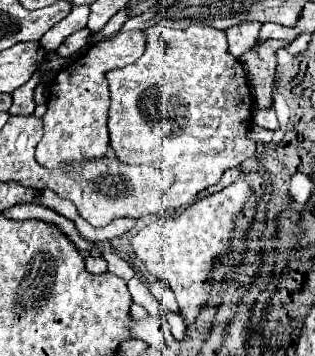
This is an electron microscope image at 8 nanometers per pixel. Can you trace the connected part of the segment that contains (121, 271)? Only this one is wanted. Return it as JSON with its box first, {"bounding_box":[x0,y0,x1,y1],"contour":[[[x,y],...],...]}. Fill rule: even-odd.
{"bounding_box":[103,253,135,283],"contour":[[[103,253],[103,257],[105,257],[105,261],[107,261],[107,271],[109,271],[109,273],[117,275],[126,283],[134,277],[135,271],[133,271],[133,269],[129,267],[129,263],[123,261],[119,255],[115,255],[115,253]]]}

